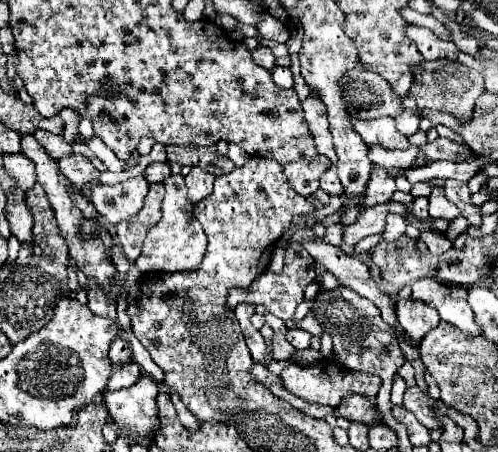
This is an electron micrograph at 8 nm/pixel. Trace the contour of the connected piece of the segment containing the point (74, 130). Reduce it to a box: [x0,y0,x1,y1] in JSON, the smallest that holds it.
[58,108,80,144]

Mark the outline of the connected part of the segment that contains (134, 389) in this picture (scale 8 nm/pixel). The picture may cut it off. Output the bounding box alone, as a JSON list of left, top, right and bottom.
[106,374,160,436]

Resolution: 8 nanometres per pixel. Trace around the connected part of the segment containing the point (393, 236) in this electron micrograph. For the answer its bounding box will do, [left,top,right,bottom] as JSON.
[382,214,406,242]

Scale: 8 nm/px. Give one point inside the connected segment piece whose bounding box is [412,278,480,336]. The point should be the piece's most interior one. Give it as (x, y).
(451, 304)

